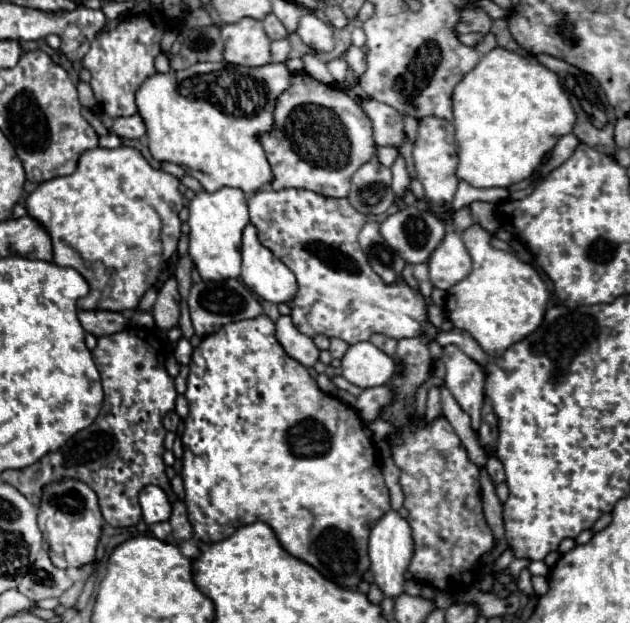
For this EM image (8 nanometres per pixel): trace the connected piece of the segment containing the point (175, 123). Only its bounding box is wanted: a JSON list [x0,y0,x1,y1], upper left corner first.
[137,60,291,194]

